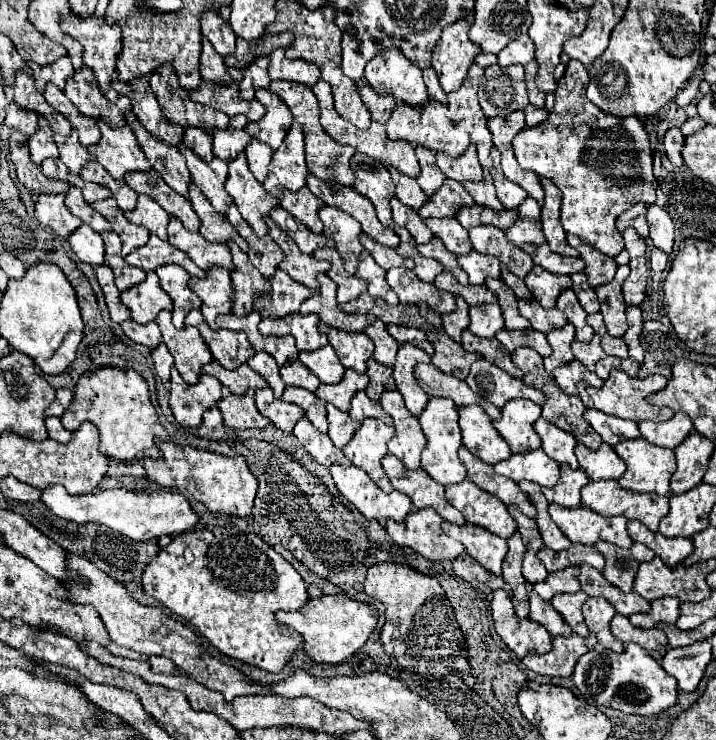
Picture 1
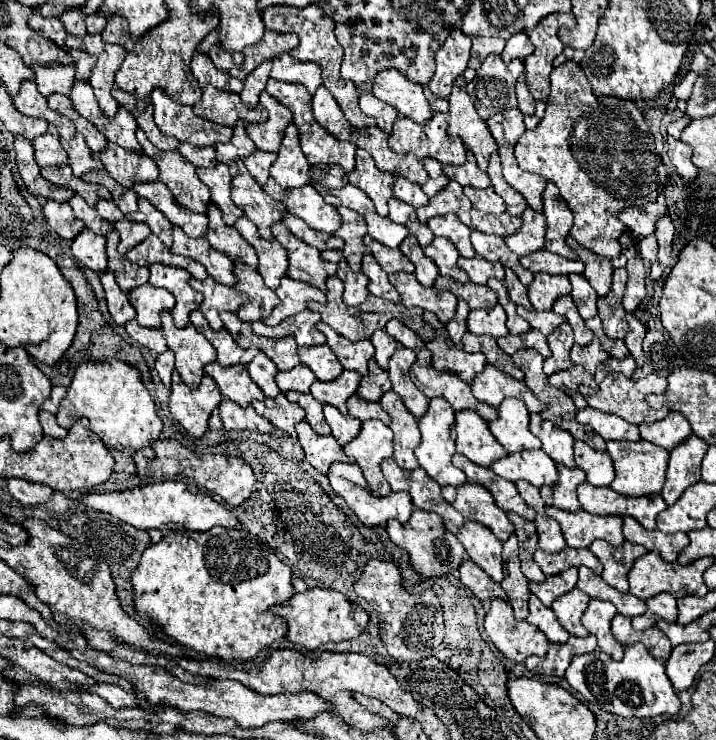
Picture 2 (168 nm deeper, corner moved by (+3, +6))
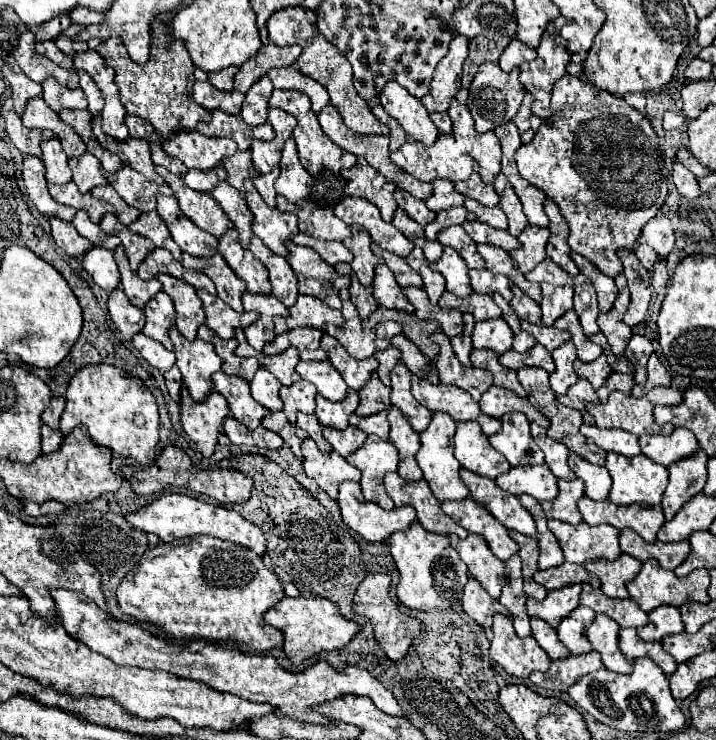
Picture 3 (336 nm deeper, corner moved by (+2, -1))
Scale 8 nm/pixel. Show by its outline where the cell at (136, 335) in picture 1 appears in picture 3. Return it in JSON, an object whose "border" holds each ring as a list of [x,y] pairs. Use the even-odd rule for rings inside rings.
{"border":[[[137,333],[131,343],[135,345],[135,349],[137,349],[153,367],[167,371],[167,369],[171,369],[171,367],[175,365],[175,355],[173,355],[173,351],[165,349],[159,341],[153,341],[153,339],[145,337],[143,333]]]}

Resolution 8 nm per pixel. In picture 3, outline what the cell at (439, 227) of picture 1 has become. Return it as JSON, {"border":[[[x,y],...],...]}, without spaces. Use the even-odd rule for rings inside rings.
{"border":[[[453,225],[453,227],[447,227],[445,231],[439,231],[437,241],[445,247],[453,247],[455,251],[459,251],[459,255],[463,257],[469,269],[483,269],[483,259],[475,249],[473,239],[465,233],[461,225]]]}

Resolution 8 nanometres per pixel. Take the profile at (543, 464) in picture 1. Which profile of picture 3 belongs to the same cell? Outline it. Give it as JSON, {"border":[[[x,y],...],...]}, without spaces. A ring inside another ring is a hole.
{"border":[[[519,465],[511,467],[507,473],[501,473],[497,485],[513,495],[531,495],[537,501],[551,501],[557,497],[557,477],[541,465]]]}

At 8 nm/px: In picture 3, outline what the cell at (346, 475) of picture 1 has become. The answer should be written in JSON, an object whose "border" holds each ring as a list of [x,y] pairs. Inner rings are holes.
{"border":[[[345,481],[339,487],[339,507],[343,521],[367,541],[385,541],[395,531],[405,531],[415,521],[413,507],[385,511],[363,499],[359,483]]]}

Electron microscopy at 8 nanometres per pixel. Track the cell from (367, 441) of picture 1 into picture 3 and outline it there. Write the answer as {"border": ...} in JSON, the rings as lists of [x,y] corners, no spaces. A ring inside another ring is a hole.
{"border":[[[369,435],[363,447],[359,447],[353,455],[349,455],[347,461],[363,473],[361,489],[363,489],[365,501],[377,503],[383,509],[393,509],[395,505],[391,503],[383,487],[383,475],[387,471],[397,471],[399,457],[397,457],[395,445],[389,441],[383,441],[377,435]]]}

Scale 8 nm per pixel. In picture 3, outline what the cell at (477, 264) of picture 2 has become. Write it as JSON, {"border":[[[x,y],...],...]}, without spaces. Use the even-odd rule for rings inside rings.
{"border":[[[471,269],[469,271],[471,287],[475,293],[501,293],[505,301],[511,301],[511,281],[505,275],[493,275],[487,269]]]}

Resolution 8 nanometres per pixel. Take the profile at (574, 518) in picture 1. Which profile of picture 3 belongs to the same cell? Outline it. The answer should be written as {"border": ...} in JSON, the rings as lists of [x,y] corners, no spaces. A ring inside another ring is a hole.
{"border":[[[551,519],[549,529],[553,535],[559,539],[561,549],[565,553],[565,561],[569,563],[579,563],[583,565],[589,559],[605,557],[605,559],[617,559],[621,555],[619,549],[619,531],[609,527],[609,525],[577,525],[573,527],[571,523],[561,523]]]}

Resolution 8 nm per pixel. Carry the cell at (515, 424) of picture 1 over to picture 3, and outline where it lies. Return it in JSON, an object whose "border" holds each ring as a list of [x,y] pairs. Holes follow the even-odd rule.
{"border":[[[505,413],[501,417],[501,431],[489,437],[489,443],[515,467],[543,463],[541,449],[531,437],[529,421],[521,413]]]}

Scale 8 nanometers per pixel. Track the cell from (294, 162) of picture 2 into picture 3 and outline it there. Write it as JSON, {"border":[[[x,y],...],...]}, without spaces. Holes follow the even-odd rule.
{"border":[[[289,137],[285,141],[279,167],[281,167],[281,175],[275,181],[275,189],[279,195],[283,195],[287,201],[295,203],[311,193],[311,175],[299,163],[297,145],[295,145],[293,137]]]}

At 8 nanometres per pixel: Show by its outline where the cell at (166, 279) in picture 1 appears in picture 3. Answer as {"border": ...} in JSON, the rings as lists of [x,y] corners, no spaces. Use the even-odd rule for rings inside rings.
{"border":[[[161,273],[157,279],[163,285],[163,291],[175,303],[177,329],[181,331],[181,335],[185,339],[193,341],[197,337],[197,327],[205,321],[201,299],[197,297],[195,289],[185,281],[179,281],[179,279],[175,279],[171,275],[165,275],[165,273]]]}

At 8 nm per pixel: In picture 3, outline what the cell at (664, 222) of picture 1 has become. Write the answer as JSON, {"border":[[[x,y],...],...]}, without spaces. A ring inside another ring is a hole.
{"border":[[[659,259],[653,267],[653,287],[655,291],[663,291],[669,283],[669,273],[667,273],[667,259]]]}

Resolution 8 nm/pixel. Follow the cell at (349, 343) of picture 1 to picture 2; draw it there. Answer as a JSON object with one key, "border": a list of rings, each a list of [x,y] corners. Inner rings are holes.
{"border":[[[320,322],[318,324],[320,332],[326,336],[326,344],[330,346],[330,350],[336,354],[338,362],[346,368],[346,370],[354,370],[358,374],[366,374],[368,372],[368,360],[374,356],[374,346],[370,340],[362,340],[362,342],[350,342],[344,336],[336,334],[328,324]]]}

